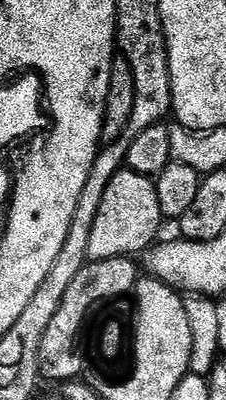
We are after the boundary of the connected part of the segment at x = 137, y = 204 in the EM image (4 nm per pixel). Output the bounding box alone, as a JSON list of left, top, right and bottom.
[88,168,164,261]

